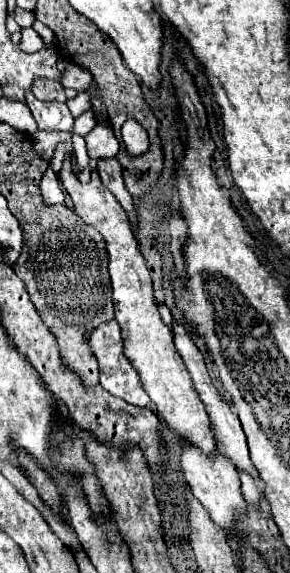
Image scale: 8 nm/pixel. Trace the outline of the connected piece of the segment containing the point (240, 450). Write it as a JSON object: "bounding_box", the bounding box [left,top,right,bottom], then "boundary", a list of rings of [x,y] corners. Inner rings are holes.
{"bounding_box":[173,321,261,487],"boundary":[[[173,321],[173,339],[175,339],[175,347],[177,347],[177,351],[179,351],[181,357],[183,357],[183,363],[185,363],[185,367],[187,367],[187,371],[191,373],[191,379],[193,379],[195,391],[199,393],[201,401],[203,401],[205,407],[207,407],[209,419],[211,419],[211,423],[213,423],[213,427],[215,427],[215,441],[217,441],[217,447],[219,447],[219,449],[221,449],[221,451],[223,451],[223,453],[233,461],[233,465],[235,465],[237,469],[243,469],[243,471],[251,473],[251,475],[255,477],[257,485],[261,487],[261,481],[257,479],[257,477],[259,477],[259,475],[257,475],[257,469],[253,467],[253,463],[251,463],[251,459],[249,459],[247,441],[245,441],[245,433],[243,433],[243,429],[241,429],[239,417],[231,411],[231,407],[229,407],[227,403],[223,403],[221,395],[217,393],[215,385],[211,383],[211,377],[209,377],[209,373],[207,373],[207,367],[205,367],[205,361],[203,361],[201,351],[195,347],[195,343],[191,341],[191,337],[187,335],[187,329],[181,327],[177,321]]]}

